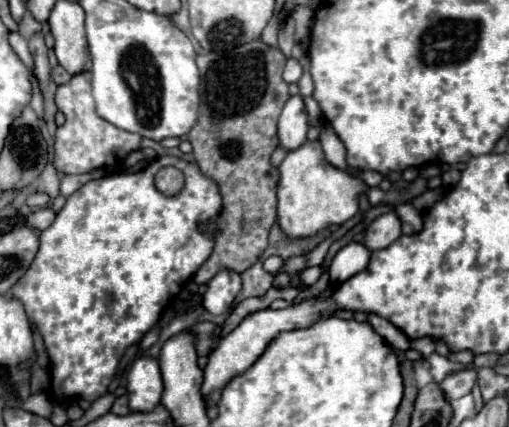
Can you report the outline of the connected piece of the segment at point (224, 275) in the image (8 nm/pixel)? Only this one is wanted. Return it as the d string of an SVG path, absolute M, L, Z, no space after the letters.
M220 271L218 275L214 275L214 279L208 283L208 291L204 293L204 309L212 315L222 315L226 313L236 295L242 289L242 281L240 275L234 271Z

